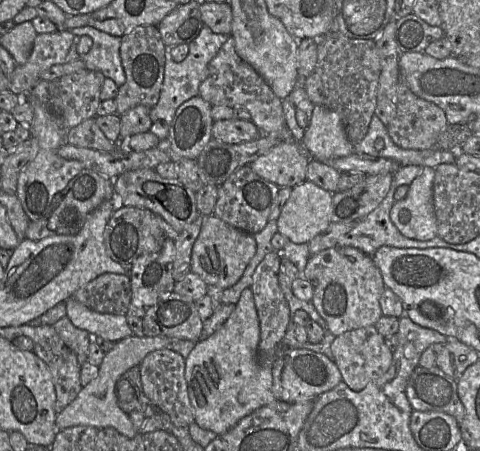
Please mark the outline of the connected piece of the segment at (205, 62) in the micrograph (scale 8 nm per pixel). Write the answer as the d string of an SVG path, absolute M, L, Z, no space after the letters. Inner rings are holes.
M209 27L201 29L198 36L191 41L187 57L181 62L175 62L167 47L165 56L164 79L161 87L158 102L150 109L150 118L152 122L164 120L169 125L174 119L177 108L199 94L199 86L208 76L208 66L211 60L217 55L222 45L227 41L230 35L216 34Z

